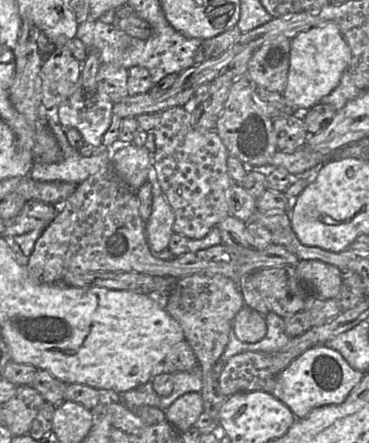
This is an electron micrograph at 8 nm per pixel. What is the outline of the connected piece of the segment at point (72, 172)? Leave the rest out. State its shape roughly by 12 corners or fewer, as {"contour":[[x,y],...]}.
{"contour":[[60,123],[46,124],[61,158],[34,163],[29,176],[39,182],[83,183],[106,166],[117,140],[90,157],[73,148]]}

